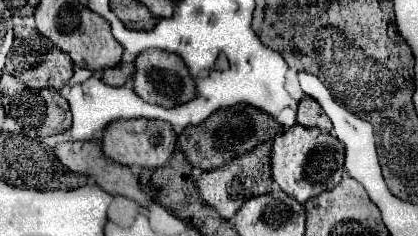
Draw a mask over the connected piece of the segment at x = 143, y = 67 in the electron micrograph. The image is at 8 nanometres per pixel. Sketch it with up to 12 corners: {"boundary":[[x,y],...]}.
{"boundary":[[165,50],[137,54],[131,84],[165,108],[195,92],[181,58]]}

